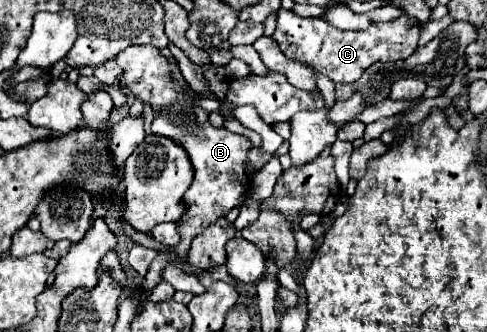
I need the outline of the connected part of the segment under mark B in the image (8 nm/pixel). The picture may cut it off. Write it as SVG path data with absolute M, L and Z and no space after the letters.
M129 46L115 56L115 62L123 68L123 82L127 84L127 88L139 100L153 106L155 120L151 124L151 132L171 136L171 138L175 138L175 142L185 146L187 154L191 154L191 164L195 168L193 184L189 186L189 190L183 196L183 202L187 204L187 212L179 220L181 242L167 254L159 254L153 260L149 272L145 274L145 278L141 282L143 290L151 292L153 286L157 286L161 280L163 266L169 266L167 258L171 258L171 254L179 254L185 260L191 240L199 232L203 232L211 222L215 222L221 216L227 216L229 210L233 210L235 206L239 206L245 200L247 190L249 190L249 176L245 174L243 164L247 160L247 150L251 148L251 140L241 134L233 134L225 128L221 128L221 130L213 128L207 120L209 112L199 108L195 104L195 100L191 96L187 96L187 92L177 82L173 82L167 58L161 56L155 46Z

